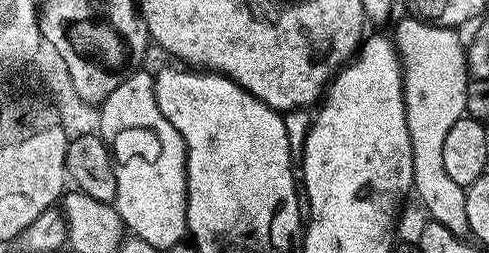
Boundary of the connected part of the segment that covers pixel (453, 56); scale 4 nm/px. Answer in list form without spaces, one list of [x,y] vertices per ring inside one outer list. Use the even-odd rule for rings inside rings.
[[[405,19],[398,25],[396,36],[396,57],[400,62],[401,97],[406,112],[408,135],[412,143],[412,167],[414,168],[413,192],[418,192],[420,200],[426,204],[429,216],[440,222],[452,235],[470,233],[470,224],[466,214],[466,189],[452,183],[448,179],[448,171],[444,171],[444,139],[448,139],[448,131],[452,131],[452,123],[456,123],[466,113],[466,86],[468,70],[466,67],[466,51],[464,41],[457,37],[454,29],[444,29],[440,25],[430,25],[427,21]]]

